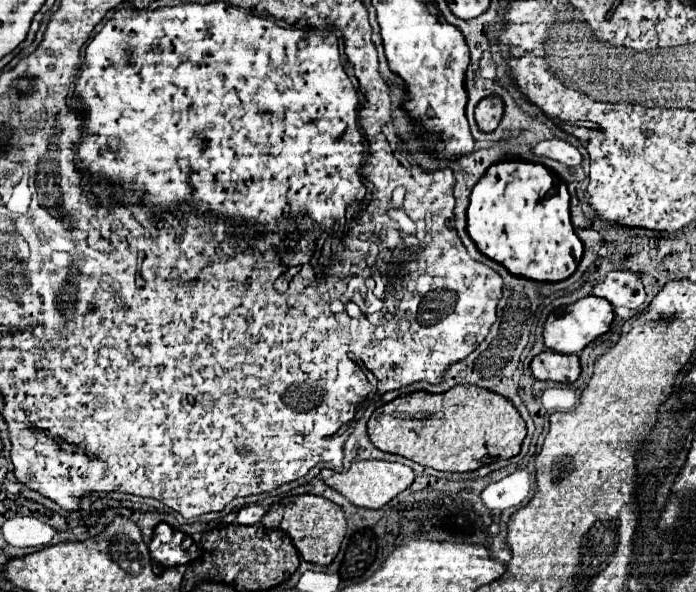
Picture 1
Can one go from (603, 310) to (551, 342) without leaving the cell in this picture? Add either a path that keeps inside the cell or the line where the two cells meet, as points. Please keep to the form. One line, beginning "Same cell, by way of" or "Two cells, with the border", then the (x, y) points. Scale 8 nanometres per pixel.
Same cell, by way of (560, 339)

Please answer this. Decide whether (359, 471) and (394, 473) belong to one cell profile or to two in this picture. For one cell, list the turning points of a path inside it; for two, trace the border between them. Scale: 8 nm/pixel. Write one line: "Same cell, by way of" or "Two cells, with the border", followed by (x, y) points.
Same cell, by way of (378, 474)

